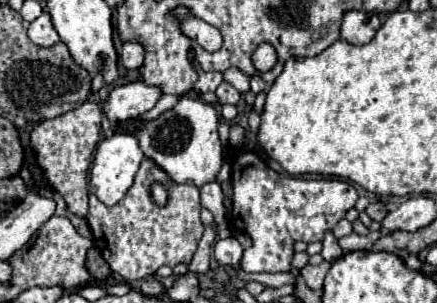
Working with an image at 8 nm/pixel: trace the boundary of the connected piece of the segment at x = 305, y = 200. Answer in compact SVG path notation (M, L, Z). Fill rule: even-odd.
M240 153L232 165L234 205L232 225L246 231L254 245L244 251L240 267L246 273L290 271L294 243L322 241L326 231L344 219L346 211L356 205L358 191L342 179L300 179L272 171L258 155Z

